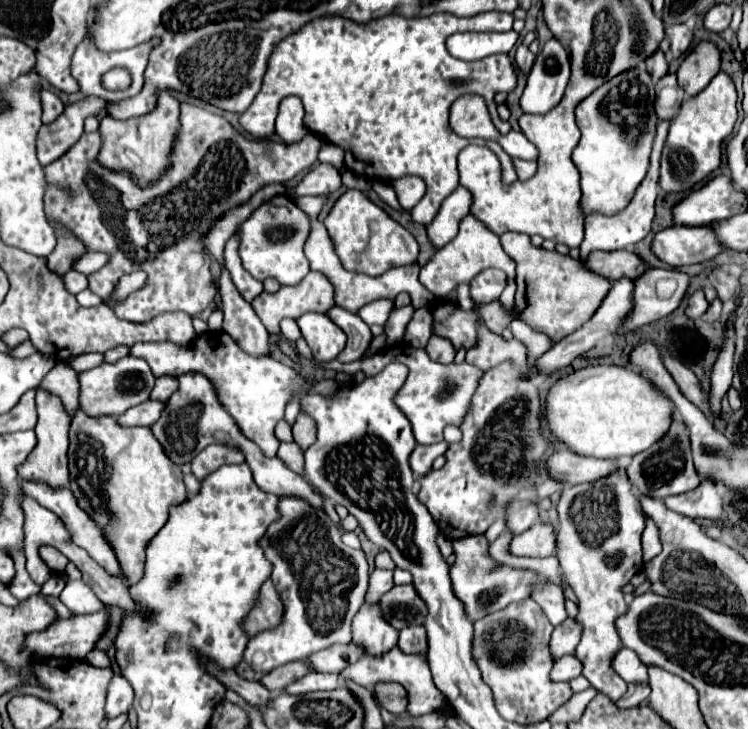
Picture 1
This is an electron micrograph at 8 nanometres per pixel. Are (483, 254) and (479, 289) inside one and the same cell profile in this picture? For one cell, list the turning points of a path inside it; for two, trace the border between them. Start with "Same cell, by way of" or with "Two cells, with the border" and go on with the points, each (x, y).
Two cells, with the border (469, 284), (470, 280), (474, 279), (474, 276), (488, 268), (499, 268), (507, 274), (507, 277)

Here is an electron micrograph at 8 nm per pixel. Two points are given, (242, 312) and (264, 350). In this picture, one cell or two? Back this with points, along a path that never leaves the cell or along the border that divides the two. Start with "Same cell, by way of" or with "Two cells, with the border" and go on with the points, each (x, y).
Same cell, by way of (259, 331)

